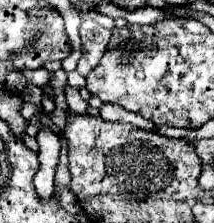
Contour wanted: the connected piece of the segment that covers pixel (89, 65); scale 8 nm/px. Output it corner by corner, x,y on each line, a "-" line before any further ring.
85,20
81,24
81,42
83,42
81,52
83,52
83,56
81,56
79,64
77,64
79,74
87,76
89,70
93,70
99,64
107,44
109,44
109,36
111,36
111,32
107,28
103,28
103,26
99,26
97,22

